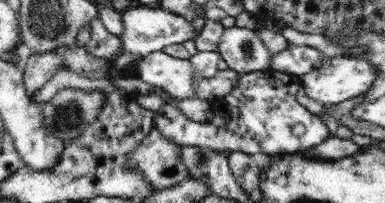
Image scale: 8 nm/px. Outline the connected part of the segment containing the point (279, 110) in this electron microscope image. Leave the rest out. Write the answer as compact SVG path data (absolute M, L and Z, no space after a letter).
M274 69L255 73L245 73L236 76L236 87L222 98L219 109L213 110L213 119L199 123L189 120L180 110L171 103L165 103L156 113L155 127L184 147L210 147L215 151L229 149L229 151L242 151L259 158L279 156L280 154L295 154L306 149L321 145L330 137L327 126L316 115L305 109L296 100L297 87L289 80L289 75Z

